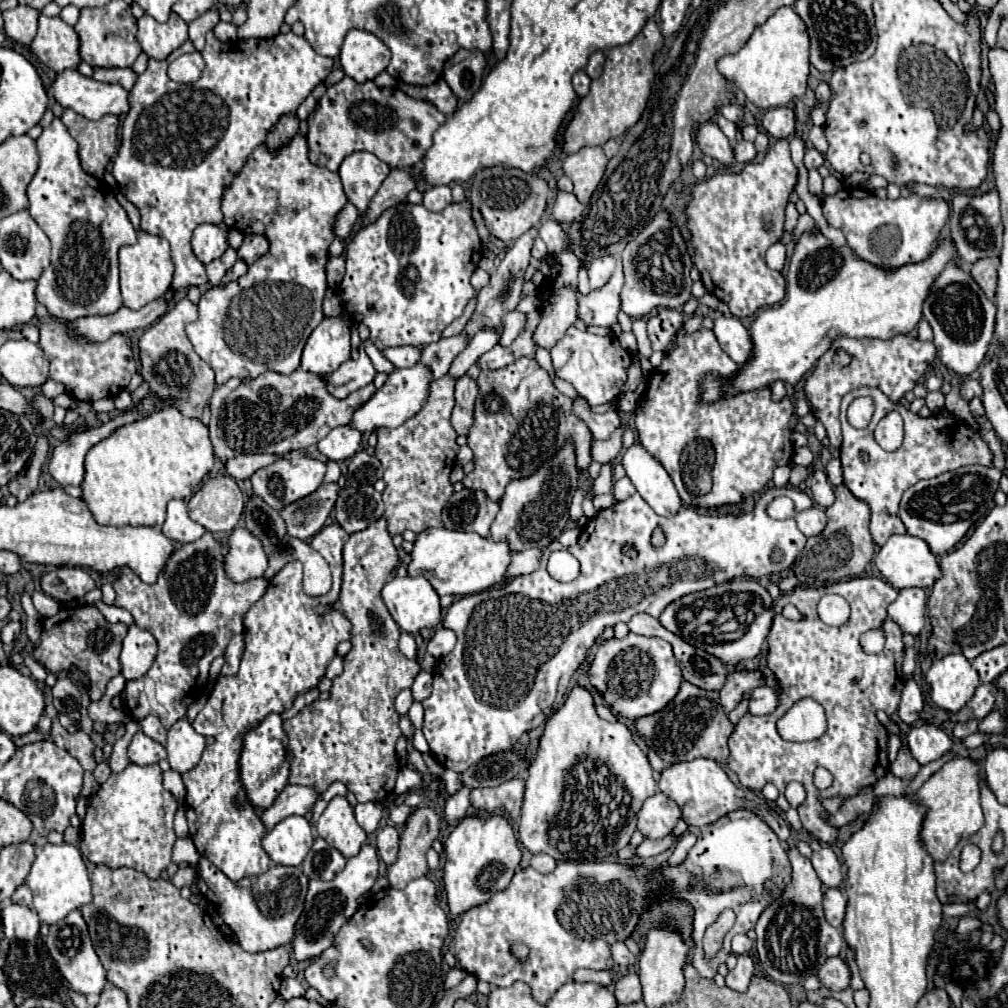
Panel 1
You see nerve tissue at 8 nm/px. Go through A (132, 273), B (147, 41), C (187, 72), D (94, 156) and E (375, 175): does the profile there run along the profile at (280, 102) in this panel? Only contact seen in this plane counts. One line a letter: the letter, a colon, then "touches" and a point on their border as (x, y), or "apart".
A: touches (170, 251)
B: touches (169, 53)
C: touches (185, 82)
D: touches (118, 144)
E: apart

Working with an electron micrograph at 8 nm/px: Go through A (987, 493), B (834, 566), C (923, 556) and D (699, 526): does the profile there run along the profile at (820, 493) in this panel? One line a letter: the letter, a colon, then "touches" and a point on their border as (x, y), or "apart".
A: apart
B: touches (834, 499)
C: apart
D: touches (811, 497)

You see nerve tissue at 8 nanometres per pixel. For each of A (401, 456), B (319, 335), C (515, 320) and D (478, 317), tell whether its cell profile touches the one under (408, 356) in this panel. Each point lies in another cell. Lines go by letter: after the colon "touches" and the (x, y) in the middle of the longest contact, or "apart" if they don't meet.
A: apart
B: apart
C: apart
D: apart

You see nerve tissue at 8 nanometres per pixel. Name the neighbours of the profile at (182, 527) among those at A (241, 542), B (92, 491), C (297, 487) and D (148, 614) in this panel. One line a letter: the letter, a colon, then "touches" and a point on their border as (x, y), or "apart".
A: apart
B: touches (166, 508)
C: apart
D: touches (193, 541)

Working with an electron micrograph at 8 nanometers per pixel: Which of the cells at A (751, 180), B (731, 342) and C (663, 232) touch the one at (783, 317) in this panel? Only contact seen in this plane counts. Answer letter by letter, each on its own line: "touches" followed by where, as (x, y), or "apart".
A: touches (781, 301)
B: touches (751, 348)
C: apart

